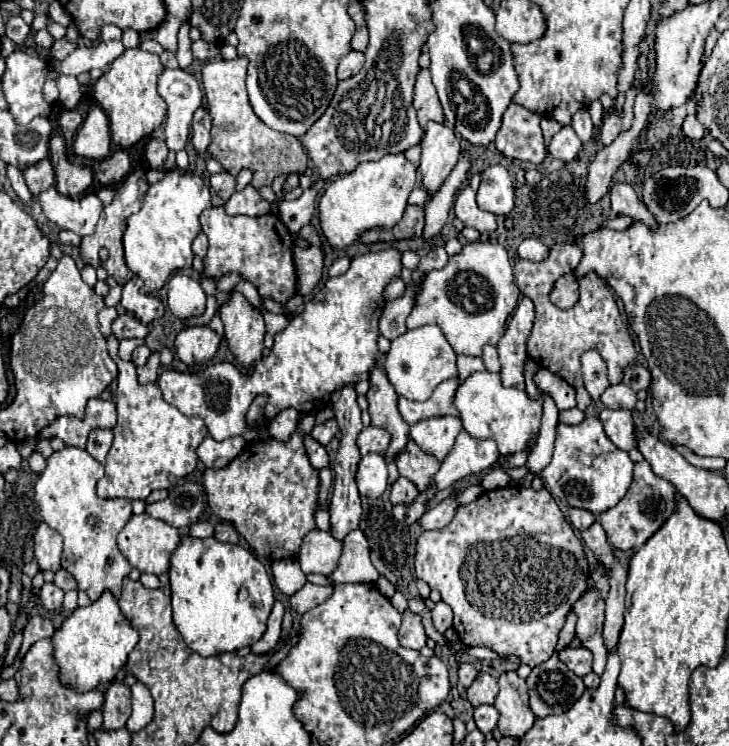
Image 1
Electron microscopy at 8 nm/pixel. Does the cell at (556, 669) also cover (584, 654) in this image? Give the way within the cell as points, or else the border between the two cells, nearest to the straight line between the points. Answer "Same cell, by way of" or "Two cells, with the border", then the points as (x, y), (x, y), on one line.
Two cells, with the border (558, 654), (558, 658), (560, 658), (560, 660), (562, 660), (564, 664), (567, 664), (567, 667), (570, 670), (573, 670), (578, 676), (583, 677)

